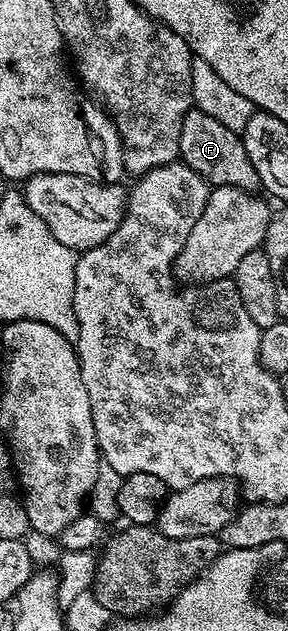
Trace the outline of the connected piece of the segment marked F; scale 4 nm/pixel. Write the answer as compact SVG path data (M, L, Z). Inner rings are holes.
M197 109L187 112L181 125L181 141L179 142L179 159L193 173L197 173L212 188L236 187L252 193L260 190L259 174L253 169L253 161L249 161L249 153L245 153L240 132L225 129L221 121L209 117L209 113L201 113Z

